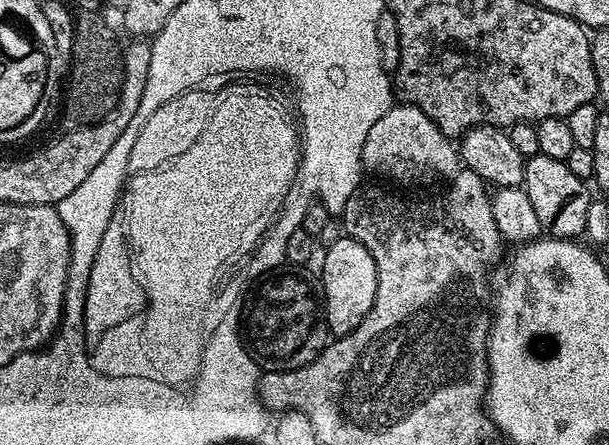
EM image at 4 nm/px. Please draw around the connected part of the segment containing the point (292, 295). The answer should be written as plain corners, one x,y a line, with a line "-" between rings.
279,268
268,273
253,287
254,295
249,295
240,314
242,344
250,357
263,371
295,370
308,365
331,341
332,335
326,323
326,303
322,297
322,284
306,268

